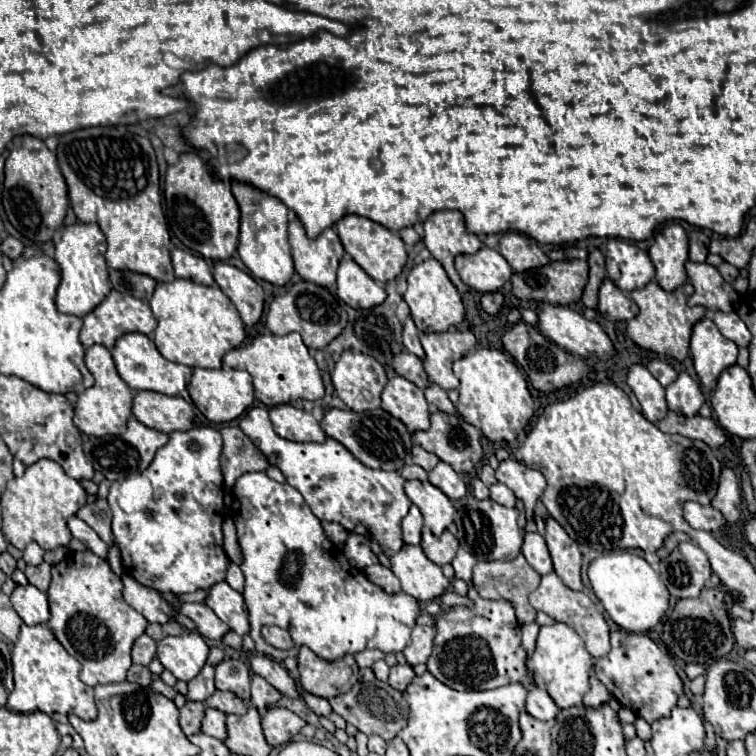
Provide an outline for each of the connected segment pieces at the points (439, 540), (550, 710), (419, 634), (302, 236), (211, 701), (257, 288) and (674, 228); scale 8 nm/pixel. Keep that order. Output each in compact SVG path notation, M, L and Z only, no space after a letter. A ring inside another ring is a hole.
M426 526L422 528L422 542L420 542L424 554L438 566L444 566L452 562L458 550L458 540L446 530L440 536L434 536Z
M534 686L526 698L526 712L538 720L552 720L560 712L560 708L556 706L556 702L550 698L548 692Z
M416 626L412 632L412 644L404 650L408 664L424 664L432 652L432 640L436 636L434 626Z
M296 216L290 220L288 236L296 272L304 280L310 280L318 286L332 286L336 282L336 268L344 256L338 234L332 228L326 228L320 236L308 238L300 218Z
M216 690L206 700L206 706L216 708L224 714L242 714L242 712L246 712L246 704L238 696L234 696L232 692L222 692L222 690Z
M216 262L214 280L220 290L232 300L240 318L246 326L254 326L264 312L264 290L262 286L246 272L238 270L232 264Z
M666 224L648 250L656 268L656 280L666 292L674 292L686 282L684 264L688 260L688 238L680 224Z

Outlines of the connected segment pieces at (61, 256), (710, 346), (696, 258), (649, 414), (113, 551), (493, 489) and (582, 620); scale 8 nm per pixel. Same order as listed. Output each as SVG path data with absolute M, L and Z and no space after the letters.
M76 222L64 228L62 240L56 244L56 252L54 252L54 260L62 270L62 280L56 294L56 308L60 312L82 318L88 312L92 312L112 290L104 252L106 252L106 238L98 224Z
M704 318L692 330L690 352L702 386L712 390L720 372L736 364L738 346L726 340L710 318Z
M702 230L690 232L690 260L692 262L706 262L708 244L710 244L710 240Z
M634 364L628 370L626 382L630 386L630 390L636 394L640 406L642 406L642 414L650 420L662 420L668 412L666 406L666 398L664 398L664 388L662 384L648 372L646 366L642 364Z
M112 544L110 550L108 550L108 564L110 564L110 568L112 568L114 574L118 574L118 576L124 574L122 560L120 560L120 550L118 550L118 546L114 546L114 544Z
M496 482L496 484L490 486L490 498L492 498L494 502L506 506L506 508L512 508L512 506L516 504L516 496L512 494L512 490L506 488L506 486L500 484L500 482Z
M556 572L544 574L540 586L530 594L530 604L540 610L546 612L548 616L552 616L558 622L564 622L566 626L574 628L586 642L586 650L594 656L594 658L602 658L608 654L610 650L610 638L608 638L608 624L604 620L604 616L598 612L596 604L584 594L584 592L574 592L570 588L566 588L562 584L562 580L558 578Z

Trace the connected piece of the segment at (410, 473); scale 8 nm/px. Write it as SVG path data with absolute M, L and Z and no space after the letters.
M416 464L404 466L404 468L400 470L400 474L402 474L406 480L422 480L422 482L426 482L426 478L428 478L428 472L426 472L424 468L416 466Z

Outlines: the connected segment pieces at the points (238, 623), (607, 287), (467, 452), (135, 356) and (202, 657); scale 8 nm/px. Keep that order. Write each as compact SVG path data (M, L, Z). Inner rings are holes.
M226 582L214 584L208 590L206 604L216 612L216 616L222 622L226 622L240 636L250 632L250 620L248 620L248 610L246 610L246 604L244 604L244 596L236 590L232 590Z
M604 278L600 286L600 304L598 312L606 320L630 320L638 314L638 306L630 300L626 292L622 292L610 278Z
M434 410L430 414L430 428L428 430L418 430L414 434L414 442L420 444L424 450L436 454L442 462L450 464L458 474L470 472L480 460L482 460L482 446L480 446L480 436L482 432L468 424L460 414L446 414L440 410Z
M128 332L122 334L114 348L112 348L112 356L118 368L120 378L132 388L132 390L152 390L152 392L162 392L168 396L180 396L186 390L186 384L192 376L192 368L178 364L178 362L170 362L166 360L158 348L154 346L154 342L140 332Z
M184 632L182 636L168 636L158 642L158 660L178 680L192 680L200 674L208 658L208 644L198 632Z

